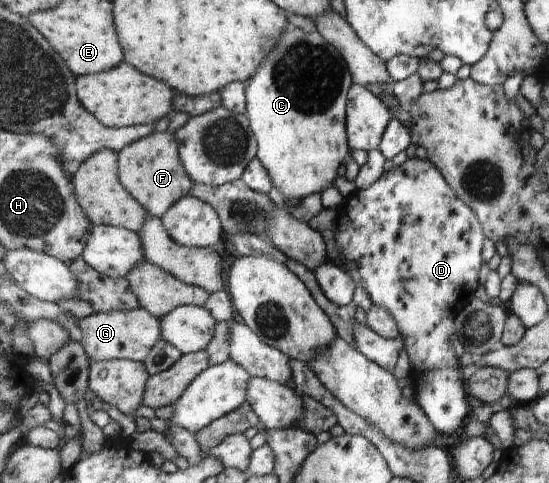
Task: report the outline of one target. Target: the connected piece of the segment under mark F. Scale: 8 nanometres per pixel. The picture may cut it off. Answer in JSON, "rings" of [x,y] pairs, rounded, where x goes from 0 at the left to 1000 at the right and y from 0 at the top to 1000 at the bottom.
{"rings":[[[311,271],[273,275],[217,315],[217,369],[255,427],[279,449],[295,453],[335,408],[348,402],[353,377],[326,327],[319,280]]]}

